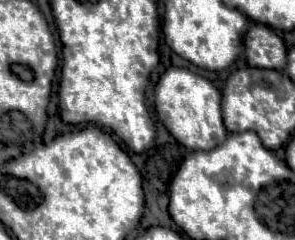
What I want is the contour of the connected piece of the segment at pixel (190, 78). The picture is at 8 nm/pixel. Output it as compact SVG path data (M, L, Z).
M179 67L167 69L155 87L155 109L159 121L190 151L209 151L225 141L227 129L223 125L221 98L219 89L213 87L205 77Z

